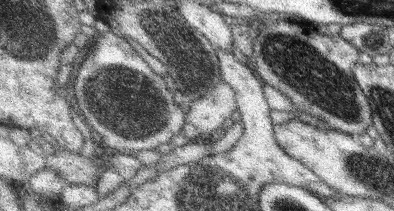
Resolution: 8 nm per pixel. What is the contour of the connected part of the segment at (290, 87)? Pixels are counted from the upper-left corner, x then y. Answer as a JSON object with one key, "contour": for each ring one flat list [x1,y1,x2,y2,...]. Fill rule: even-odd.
{"contour":[[268,19,255,34,254,59,258,63,261,79,288,95,296,103,298,112,304,112,328,124,330,129,359,137,374,125,374,109,366,92,356,81,355,69,362,52,340,33,331,36,320,33,315,26,295,21]]}

